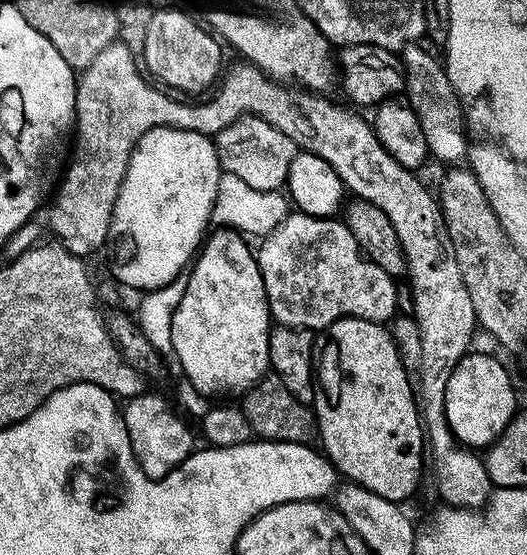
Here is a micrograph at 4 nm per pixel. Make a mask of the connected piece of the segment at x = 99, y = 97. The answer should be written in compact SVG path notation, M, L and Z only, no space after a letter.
M119 45L107 46L99 53L97 60L93 60L93 64L78 75L74 149L70 151L69 165L62 171L61 181L50 199L50 233L52 230L59 237L56 239L69 253L80 256L88 256L108 245L114 204L125 180L133 148L141 136L153 128L168 126L214 136L244 114L256 114L261 120L273 124L273 128L285 132L285 136L289 136L300 151L321 156L321 160L328 162L337 176L341 176L344 187L354 197L363 198L381 208L381 212L385 212L393 223L397 240L401 240L401 248L407 257L406 277L411 278L413 317L421 334L423 363L418 393L421 395L425 442L431 445L431 462L435 465L435 486L446 505L482 511L491 499L493 489L489 472L485 472L482 457L472 447L459 445L445 416L449 376L453 376L453 368L457 368L459 361L472 349L471 337L475 330L477 334L477 323L473 300L469 300L465 280L461 280L455 245L451 243L436 195L423 187L416 171L406 170L397 164L397 160L393 160L393 156L389 156L389 152L385 152L368 119L366 122L361 115L354 114L359 113L354 109L346 110L330 102L322 93L280 84L256 66L242 64L222 75L212 102L190 106L187 102L174 102L169 96L171 94L162 89L154 90L139 75L140 67L135 67L136 55L134 58L129 47Z

